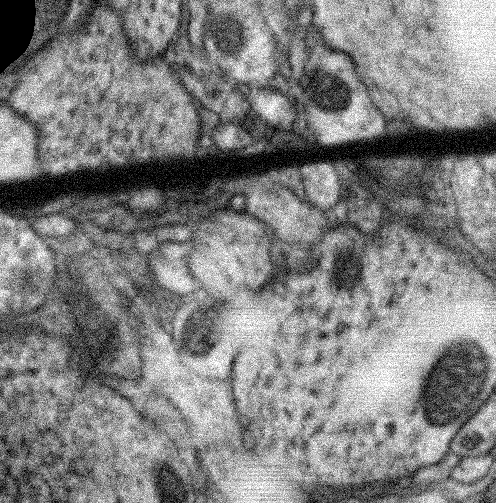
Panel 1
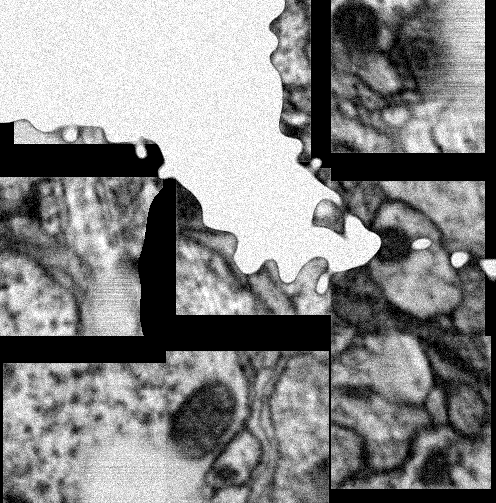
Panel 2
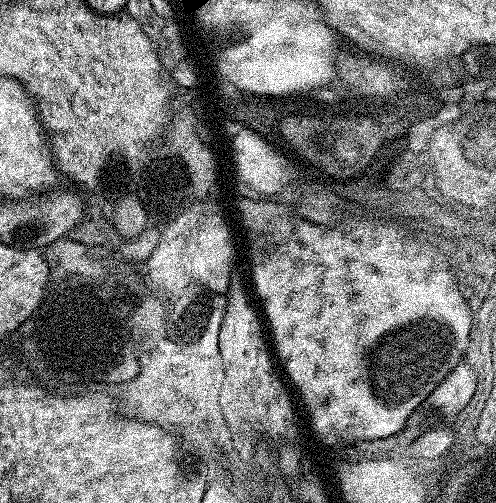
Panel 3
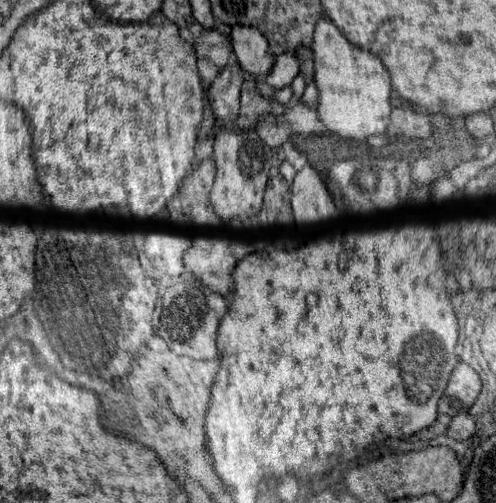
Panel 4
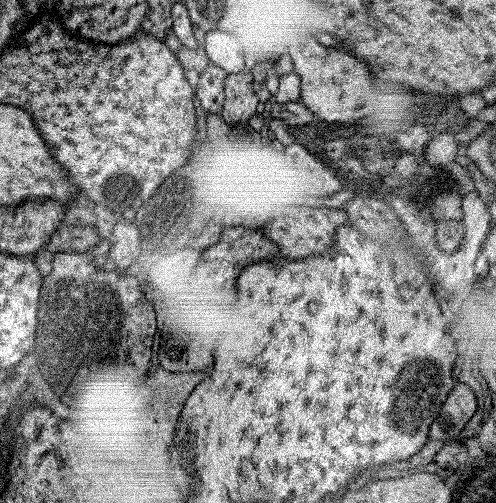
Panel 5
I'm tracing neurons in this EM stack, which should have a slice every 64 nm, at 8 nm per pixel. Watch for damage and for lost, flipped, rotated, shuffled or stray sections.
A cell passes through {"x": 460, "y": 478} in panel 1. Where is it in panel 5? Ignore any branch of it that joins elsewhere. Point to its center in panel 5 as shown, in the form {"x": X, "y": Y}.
{"x": 453, "y": 456}

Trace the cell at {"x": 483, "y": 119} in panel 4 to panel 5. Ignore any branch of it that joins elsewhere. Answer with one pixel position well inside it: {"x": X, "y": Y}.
{"x": 472, "y": 104}

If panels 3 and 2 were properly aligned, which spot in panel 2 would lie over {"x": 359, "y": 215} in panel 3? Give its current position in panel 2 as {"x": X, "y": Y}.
{"x": 11, "y": 257}

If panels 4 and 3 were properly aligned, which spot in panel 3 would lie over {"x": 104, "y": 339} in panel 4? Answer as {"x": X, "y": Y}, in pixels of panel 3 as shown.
{"x": 109, "y": 351}

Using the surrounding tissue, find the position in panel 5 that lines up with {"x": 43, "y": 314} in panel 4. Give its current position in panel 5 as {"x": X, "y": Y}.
{"x": 46, "y": 365}

